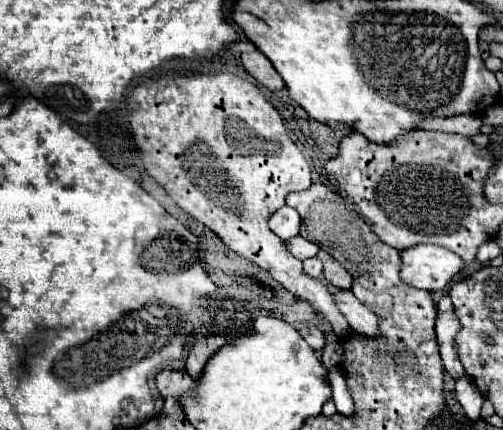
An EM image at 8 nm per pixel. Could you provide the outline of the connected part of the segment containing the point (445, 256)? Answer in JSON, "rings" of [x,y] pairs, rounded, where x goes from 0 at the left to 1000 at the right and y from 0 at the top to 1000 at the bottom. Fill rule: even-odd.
{"rings":[[[829,570],[797,584],[797,626],[793,640],[801,658],[845,672],[845,677],[877,677],[901,640],[920,626],[920,607],[869,570]]]}

